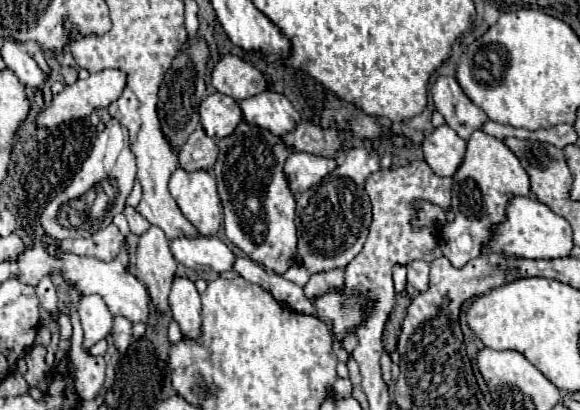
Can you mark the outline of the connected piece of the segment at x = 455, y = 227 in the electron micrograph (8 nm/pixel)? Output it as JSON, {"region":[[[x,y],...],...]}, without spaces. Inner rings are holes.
{"region":[[[475,131],[467,141],[465,161],[457,169],[453,177],[453,221],[445,223],[441,231],[441,249],[443,255],[455,267],[463,267],[467,261],[479,257],[485,251],[487,241],[493,235],[493,227],[505,223],[507,205],[513,197],[529,195],[529,175],[521,167],[519,159],[513,151],[499,139],[485,135],[483,131]],[[473,195],[479,195],[481,203],[473,205]]]}

